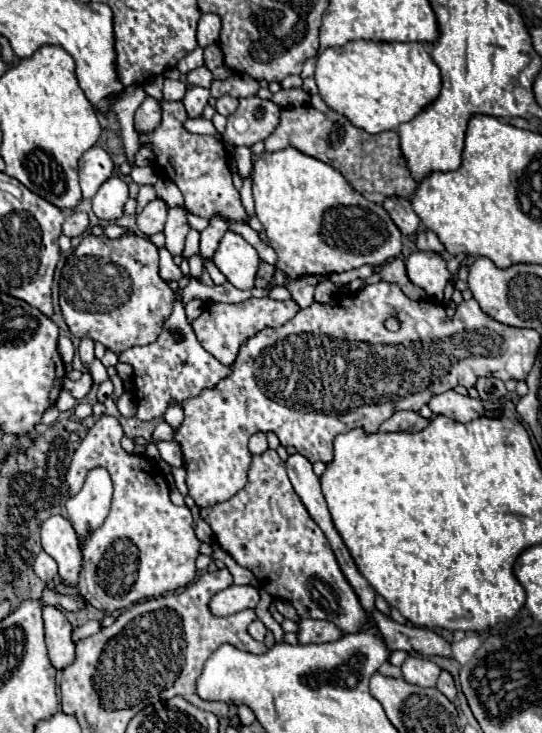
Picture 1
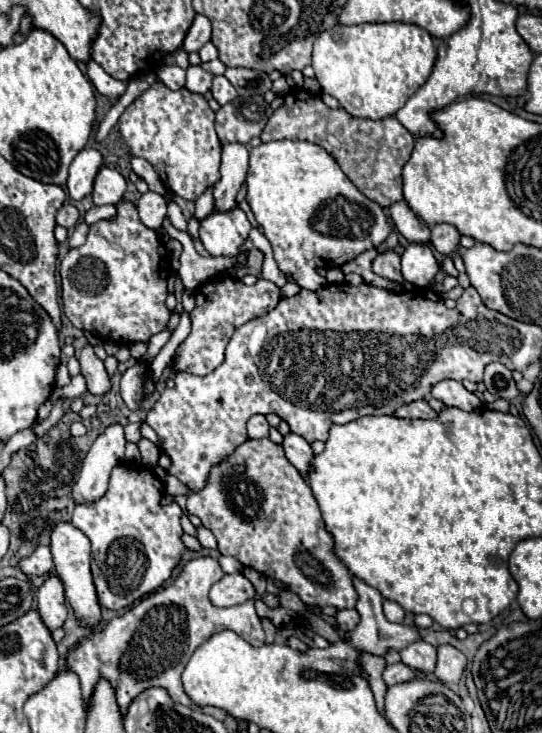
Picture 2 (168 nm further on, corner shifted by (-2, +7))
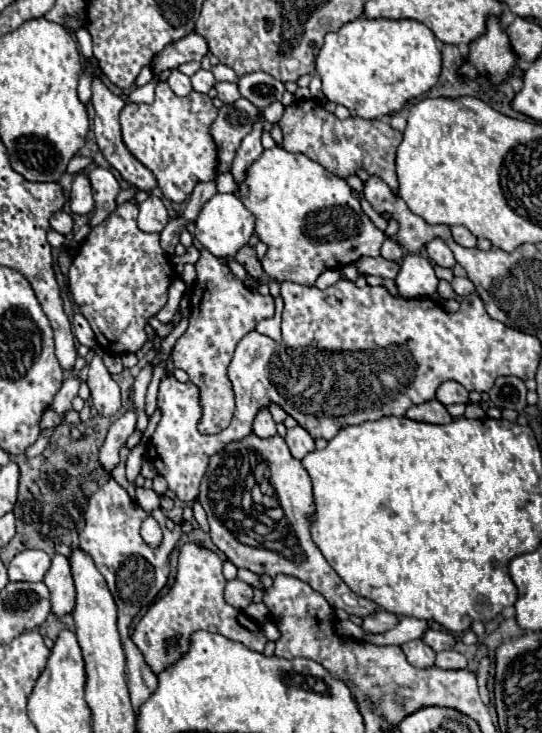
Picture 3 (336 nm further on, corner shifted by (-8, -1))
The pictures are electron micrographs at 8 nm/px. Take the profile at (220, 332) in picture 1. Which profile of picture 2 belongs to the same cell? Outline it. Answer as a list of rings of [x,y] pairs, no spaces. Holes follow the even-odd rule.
[[[221,274],[221,276],[201,284],[199,288],[193,290],[193,296],[195,296],[197,304],[189,314],[191,334],[179,344],[173,358],[175,358],[175,372],[189,372],[189,374],[197,374],[197,376],[205,376],[205,374],[213,372],[223,362],[223,358],[225,358],[223,352],[227,348],[227,342],[239,326],[243,326],[245,322],[249,322],[253,318],[269,314],[281,300],[279,286],[275,286],[269,280],[259,278],[257,284],[245,286],[239,278],[227,276],[227,274]]]

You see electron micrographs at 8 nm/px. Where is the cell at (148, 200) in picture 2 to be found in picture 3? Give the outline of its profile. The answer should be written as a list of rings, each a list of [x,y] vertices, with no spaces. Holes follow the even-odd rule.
[[[149,196],[145,202],[139,204],[137,224],[143,232],[161,232],[167,226],[167,222],[169,222],[169,214],[161,198]]]

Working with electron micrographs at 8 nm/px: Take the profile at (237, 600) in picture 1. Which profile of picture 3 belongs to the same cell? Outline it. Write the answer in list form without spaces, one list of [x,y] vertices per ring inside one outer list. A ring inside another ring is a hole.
[[[239,578],[231,580],[225,586],[225,602],[237,610],[245,610],[253,602],[253,588]]]

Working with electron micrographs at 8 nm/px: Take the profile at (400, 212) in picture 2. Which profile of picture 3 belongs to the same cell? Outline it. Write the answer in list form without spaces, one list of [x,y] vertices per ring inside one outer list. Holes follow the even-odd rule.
[[[433,238],[431,242],[427,242],[425,250],[427,250],[427,256],[429,256],[435,264],[439,264],[439,266],[449,266],[449,268],[455,266],[453,252],[451,252],[451,248],[445,244],[445,240]]]

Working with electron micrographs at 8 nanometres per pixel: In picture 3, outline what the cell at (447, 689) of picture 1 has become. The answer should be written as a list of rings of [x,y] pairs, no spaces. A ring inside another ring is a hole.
[[[445,650],[437,654],[435,666],[443,670],[465,670],[467,668],[467,658],[455,650]]]

